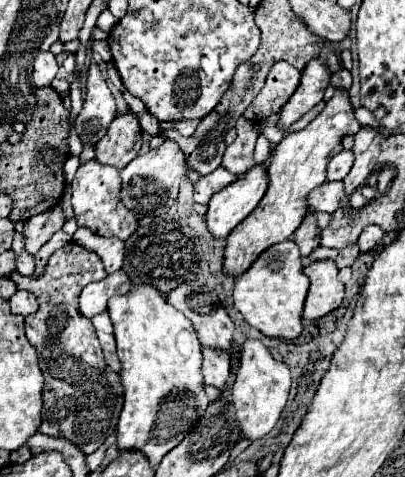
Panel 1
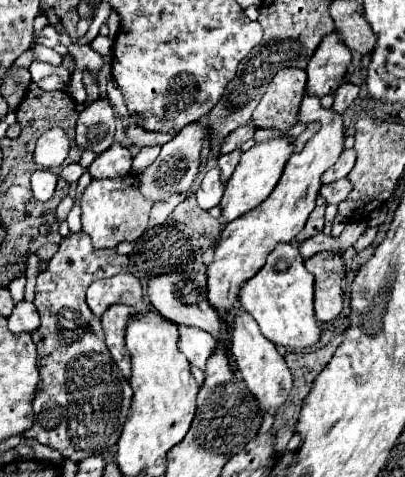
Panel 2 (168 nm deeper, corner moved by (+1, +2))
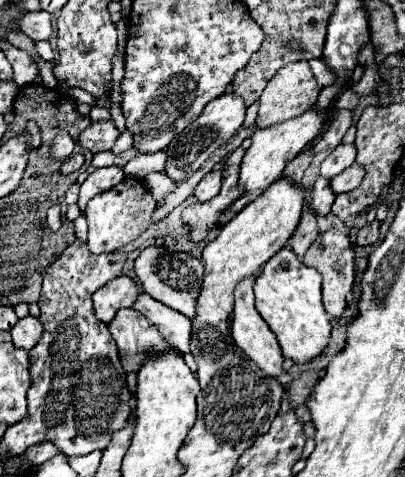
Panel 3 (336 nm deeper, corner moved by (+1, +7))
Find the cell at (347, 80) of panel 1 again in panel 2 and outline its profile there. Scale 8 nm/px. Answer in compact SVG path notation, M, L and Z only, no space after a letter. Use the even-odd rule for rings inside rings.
M343 83L343 85L339 85L339 89L333 93L333 95L335 95L333 109L335 109L337 113L343 113L343 111L353 103L353 99L357 97L357 93L359 93L359 87L353 85L353 83Z

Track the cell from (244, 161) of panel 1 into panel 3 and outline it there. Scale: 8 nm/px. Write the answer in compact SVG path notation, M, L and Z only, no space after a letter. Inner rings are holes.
M237 148L223 164L223 186L221 192L209 200L199 202L199 206L187 206L181 214L183 222L189 226L189 238L193 242L201 242L207 238L207 232L219 226L221 214L243 194L241 188L237 188L239 180L239 166L245 156L243 148Z

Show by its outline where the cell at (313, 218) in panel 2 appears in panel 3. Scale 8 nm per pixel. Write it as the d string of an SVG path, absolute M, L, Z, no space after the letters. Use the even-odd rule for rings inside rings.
M319 176L313 184L313 198L311 198L311 210L315 214L329 214L331 206L335 202L335 192L331 190L331 184L327 178Z

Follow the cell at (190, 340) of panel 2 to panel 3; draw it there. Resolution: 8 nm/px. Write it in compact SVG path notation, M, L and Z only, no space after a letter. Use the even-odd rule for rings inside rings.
M141 292L133 304L137 312L147 316L163 334L163 338L173 344L181 354L189 352L189 338L191 338L191 320L183 314L159 304L149 294Z

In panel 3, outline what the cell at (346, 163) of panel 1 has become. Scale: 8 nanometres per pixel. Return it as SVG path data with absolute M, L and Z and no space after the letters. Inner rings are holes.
M339 144L321 164L321 176L325 178L333 178L339 172L343 172L345 168L349 168L355 162L355 144Z

